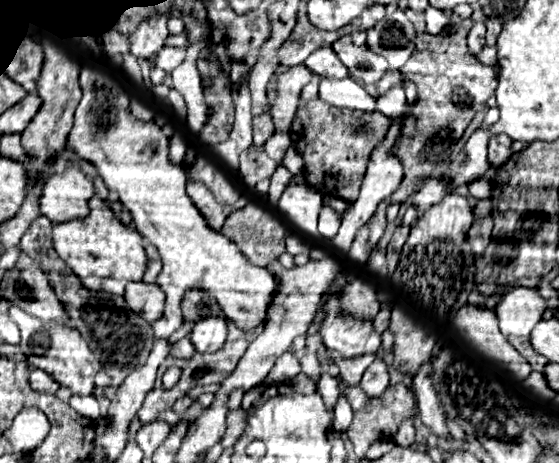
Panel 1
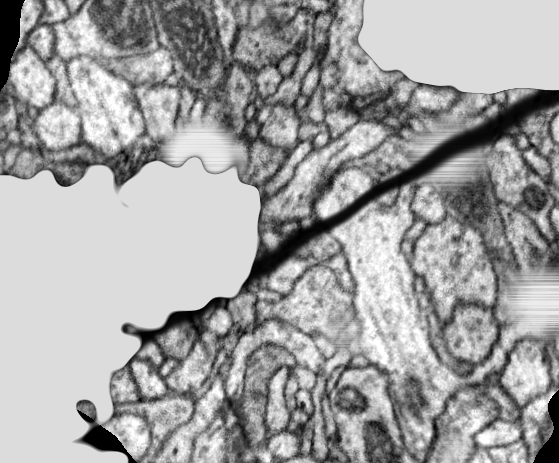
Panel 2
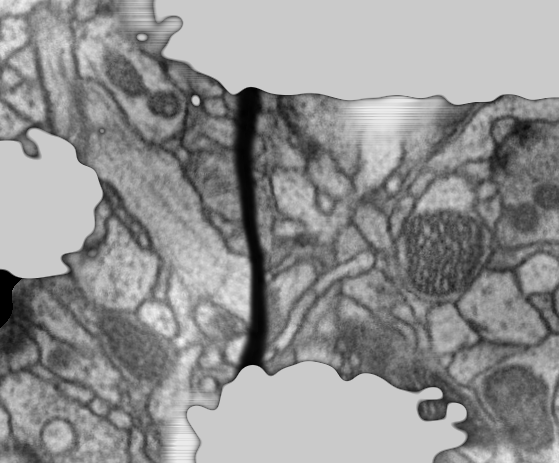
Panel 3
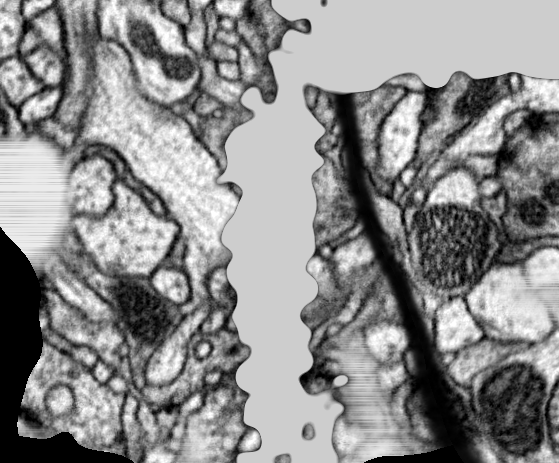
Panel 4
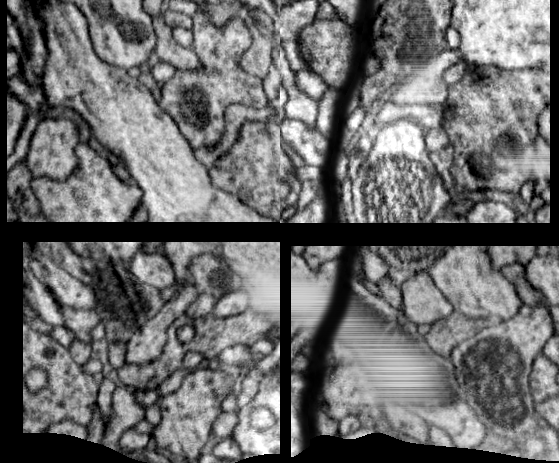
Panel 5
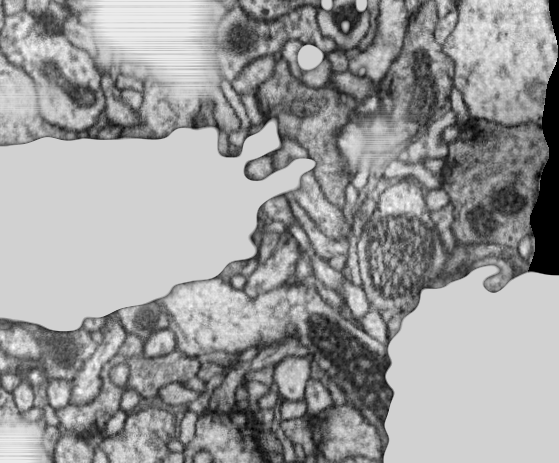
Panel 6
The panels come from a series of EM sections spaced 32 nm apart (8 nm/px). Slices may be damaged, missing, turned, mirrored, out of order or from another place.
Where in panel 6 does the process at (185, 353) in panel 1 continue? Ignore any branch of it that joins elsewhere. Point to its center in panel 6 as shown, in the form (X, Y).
(133, 347)

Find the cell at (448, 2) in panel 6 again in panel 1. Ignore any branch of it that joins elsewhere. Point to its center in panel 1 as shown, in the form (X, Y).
(476, 38)

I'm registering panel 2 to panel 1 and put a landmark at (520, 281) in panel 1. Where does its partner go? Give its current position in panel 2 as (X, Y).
(48, 157)

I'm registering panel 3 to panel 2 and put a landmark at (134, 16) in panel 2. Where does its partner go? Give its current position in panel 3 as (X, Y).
(502, 401)

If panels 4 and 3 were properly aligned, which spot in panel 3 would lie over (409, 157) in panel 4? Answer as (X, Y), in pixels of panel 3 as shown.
(395, 163)

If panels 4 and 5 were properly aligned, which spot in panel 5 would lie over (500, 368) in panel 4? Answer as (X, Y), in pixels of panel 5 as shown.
(476, 340)

